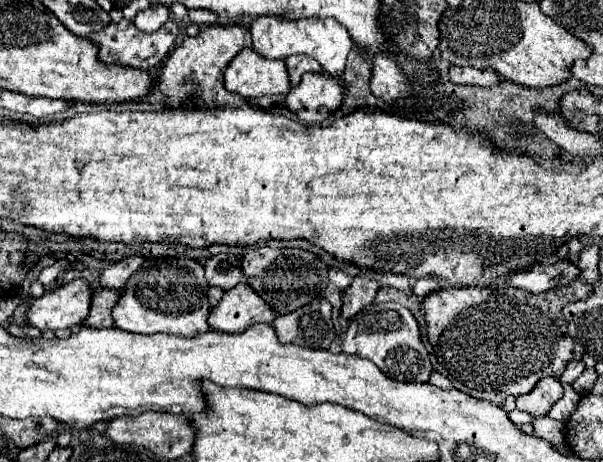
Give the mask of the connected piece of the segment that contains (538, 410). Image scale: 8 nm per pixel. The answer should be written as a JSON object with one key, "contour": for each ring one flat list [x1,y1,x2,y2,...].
{"contour":[[544,378,536,384,536,388,524,396,516,398,516,408,530,412,532,416,544,416,552,408,556,400,560,400,564,394,564,388,558,378]]}

